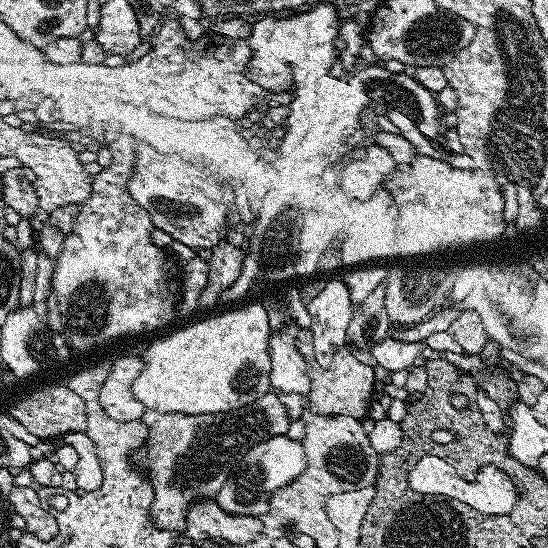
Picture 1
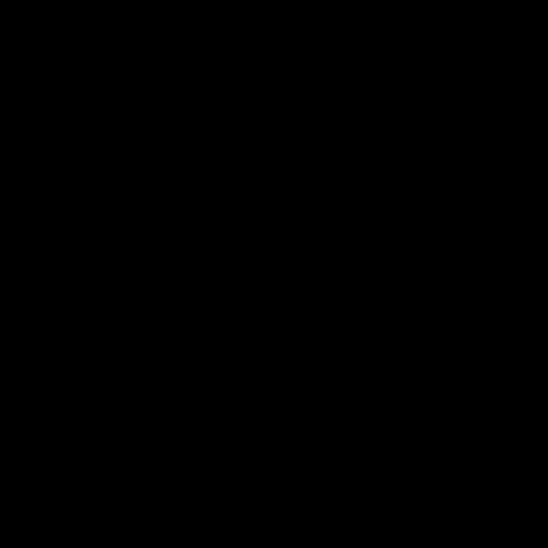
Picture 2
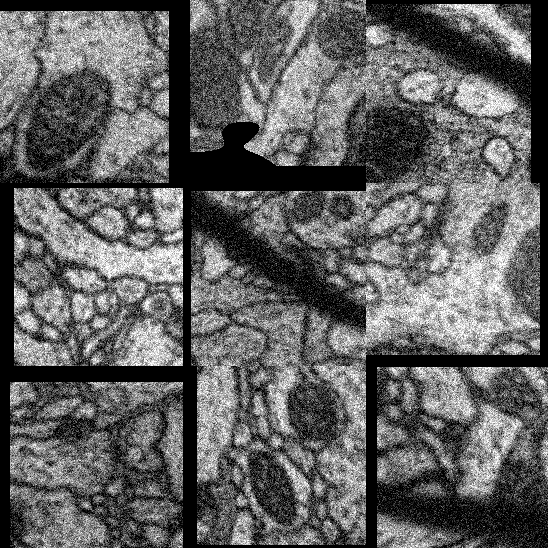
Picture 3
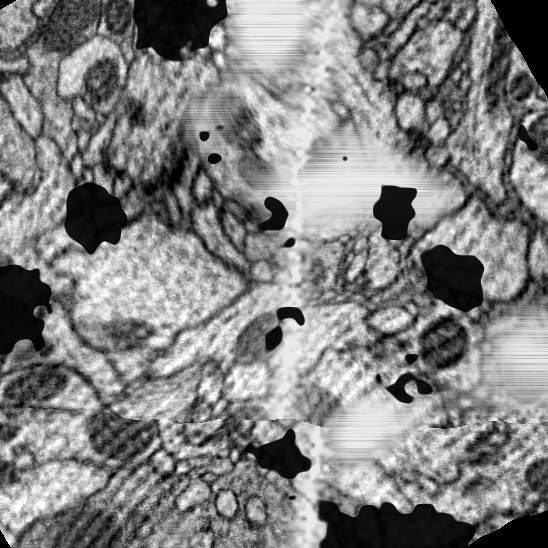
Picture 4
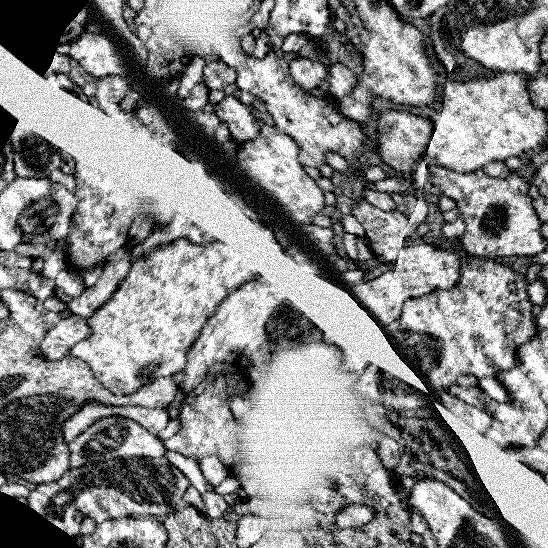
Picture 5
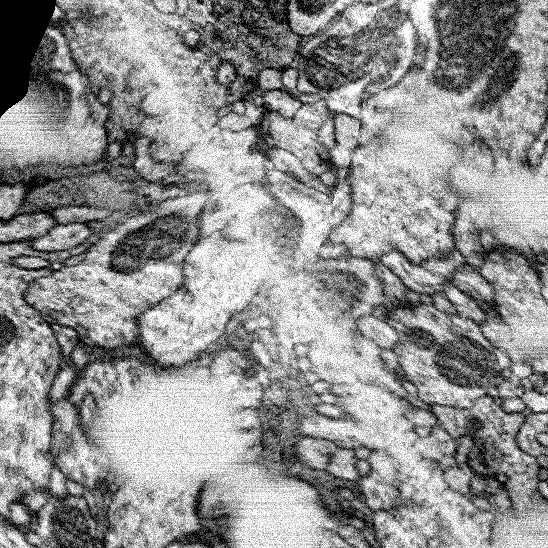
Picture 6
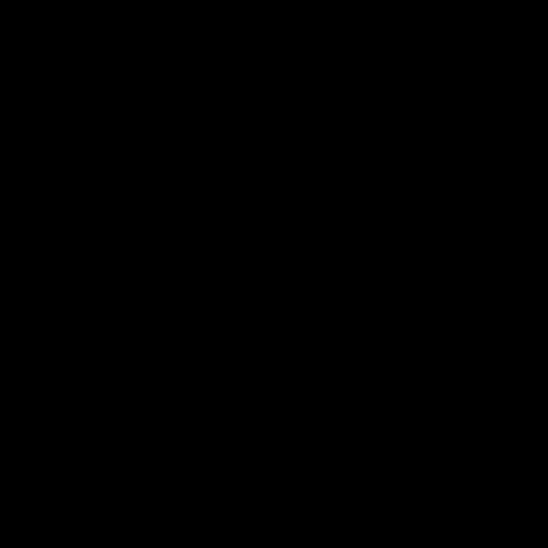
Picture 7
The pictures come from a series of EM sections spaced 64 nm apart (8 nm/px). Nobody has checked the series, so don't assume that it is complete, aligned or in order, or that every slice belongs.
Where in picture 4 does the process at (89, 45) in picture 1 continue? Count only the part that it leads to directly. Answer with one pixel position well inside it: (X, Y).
(370, 59)

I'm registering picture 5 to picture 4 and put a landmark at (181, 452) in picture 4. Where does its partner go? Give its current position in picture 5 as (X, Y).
(210, 491)

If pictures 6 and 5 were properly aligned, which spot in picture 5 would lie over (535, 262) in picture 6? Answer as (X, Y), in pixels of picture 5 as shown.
(64, 248)

